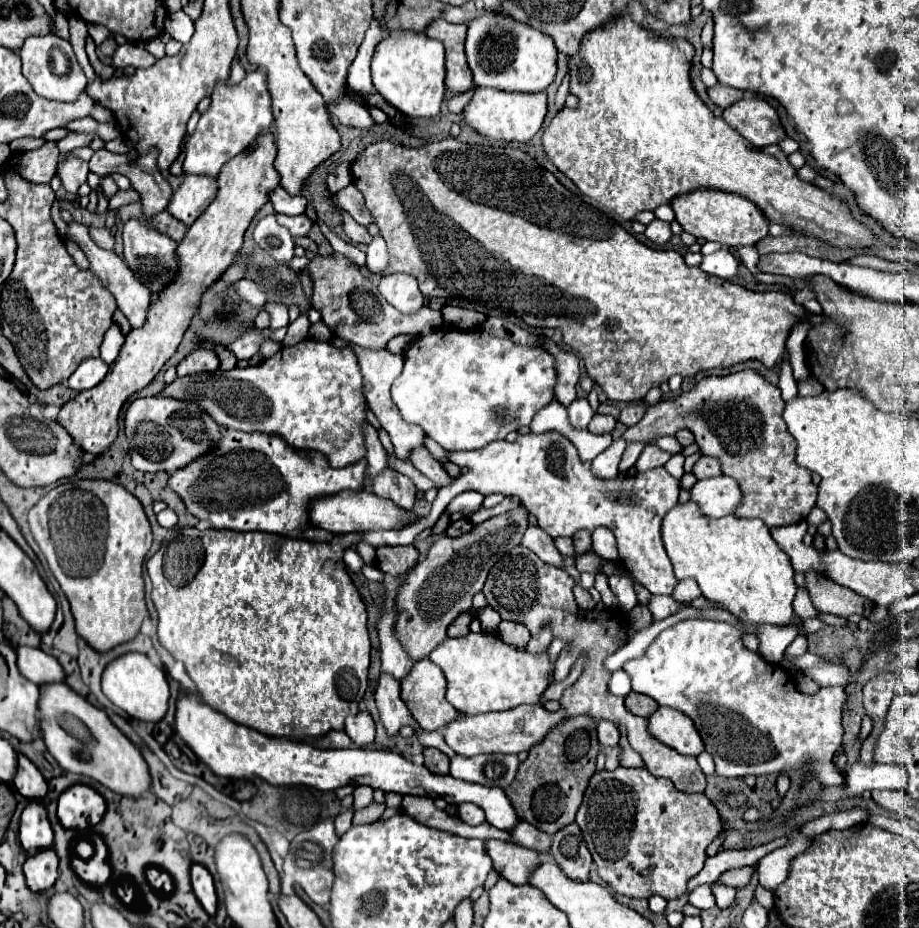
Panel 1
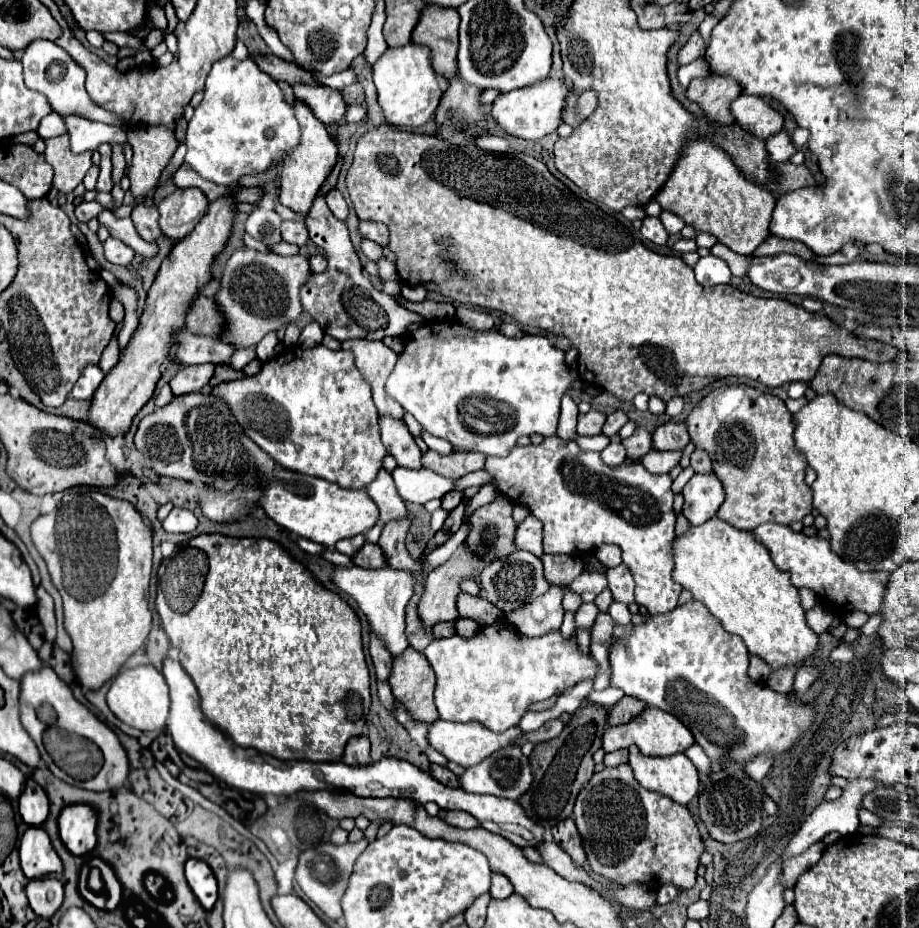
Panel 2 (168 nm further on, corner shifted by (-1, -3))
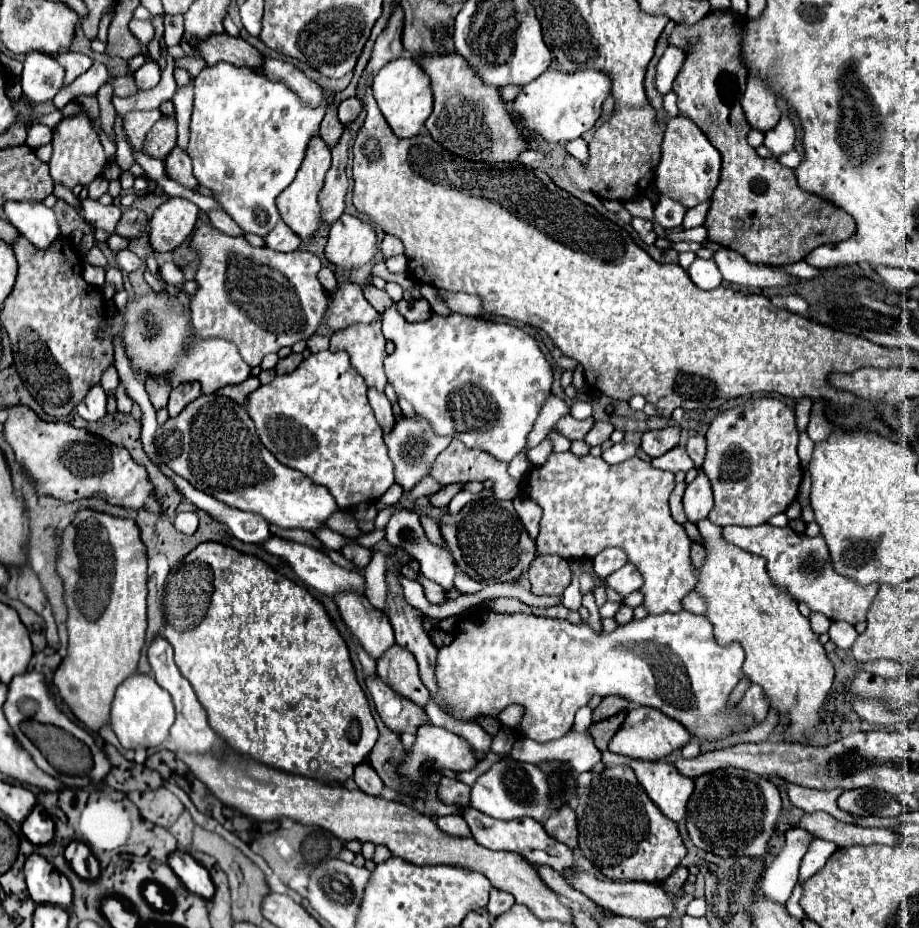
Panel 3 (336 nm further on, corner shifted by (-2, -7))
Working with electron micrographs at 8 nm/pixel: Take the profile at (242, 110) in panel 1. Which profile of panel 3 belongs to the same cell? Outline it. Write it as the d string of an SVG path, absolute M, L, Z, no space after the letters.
M226 62L206 66L194 80L196 98L190 124L188 156L192 158L192 172L198 184L212 190L212 198L228 212L234 222L244 230L258 236L266 236L280 220L276 208L276 196L294 180L304 156L308 142L318 136L320 122L326 106L306 106L298 94L280 82L264 78L252 68L238 68Z

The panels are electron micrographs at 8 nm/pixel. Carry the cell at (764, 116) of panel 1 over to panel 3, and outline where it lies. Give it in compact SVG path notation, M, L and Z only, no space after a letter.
M748 78L748 88L742 98L742 108L746 112L746 120L752 128L768 132L780 120L780 110L776 106L774 90L762 78Z

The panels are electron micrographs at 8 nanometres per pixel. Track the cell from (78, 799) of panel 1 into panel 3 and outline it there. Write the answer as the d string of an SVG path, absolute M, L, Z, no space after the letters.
M70 842L70 846L64 852L68 864L72 866L72 870L84 878L84 880L98 880L100 876L100 864L96 862L96 858L92 856L90 848L84 842Z

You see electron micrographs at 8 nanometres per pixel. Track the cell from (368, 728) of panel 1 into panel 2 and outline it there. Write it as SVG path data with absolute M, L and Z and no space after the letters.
M365 734L351 738L351 742L345 748L343 762L351 764L351 766L353 764L369 764L371 762L371 758L369 758L369 738Z

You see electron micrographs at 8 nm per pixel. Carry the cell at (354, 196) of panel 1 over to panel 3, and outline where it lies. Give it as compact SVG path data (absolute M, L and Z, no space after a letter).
M386 236L380 244L380 250L386 258L392 258L392 256L398 256L398 254L404 254L404 244L396 238L396 236Z

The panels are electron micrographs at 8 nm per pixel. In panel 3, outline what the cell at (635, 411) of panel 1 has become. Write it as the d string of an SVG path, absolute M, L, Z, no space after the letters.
M594 422L594 426L590 428L590 432L586 434L584 442L592 448L592 446L600 446L602 442L606 442L610 438L610 434L614 432L614 426L610 422Z

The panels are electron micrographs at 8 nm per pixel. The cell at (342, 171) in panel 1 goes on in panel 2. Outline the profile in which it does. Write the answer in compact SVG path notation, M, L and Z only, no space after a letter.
M337 188L329 190L329 194L325 196L325 200L327 200L327 206L331 208L331 212L335 214L335 218L339 218L339 220L345 220L347 218L349 210L347 210L347 204L343 200L343 194Z

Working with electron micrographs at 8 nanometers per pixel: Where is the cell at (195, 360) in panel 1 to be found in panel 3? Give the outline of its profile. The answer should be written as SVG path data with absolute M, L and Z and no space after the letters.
M180 384L176 390L170 394L168 402L168 414L174 418L178 416L194 398L200 396L200 386L198 384Z

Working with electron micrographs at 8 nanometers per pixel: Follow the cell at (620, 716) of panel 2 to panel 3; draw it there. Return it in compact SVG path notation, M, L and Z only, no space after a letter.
M620 712L620 714L616 714L616 716L608 718L608 720L600 720L600 722L594 722L594 724L590 726L590 734L592 734L594 744L596 744L596 748L598 748L600 752L604 752L604 750L608 748L608 742L610 742L612 736L616 734L616 730L622 726L624 718L626 718L626 712Z

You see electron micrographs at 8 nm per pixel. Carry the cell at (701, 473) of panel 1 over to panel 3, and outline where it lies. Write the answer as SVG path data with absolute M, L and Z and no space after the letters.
M692 436L686 444L688 456L694 460L696 468L702 468L704 462L704 454L706 454L706 438L704 436Z

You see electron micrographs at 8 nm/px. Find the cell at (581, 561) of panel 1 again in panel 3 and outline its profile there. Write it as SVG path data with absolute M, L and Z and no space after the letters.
M538 554L528 568L528 580L532 584L530 592L536 596L562 596L570 578L572 572L568 562L552 554Z

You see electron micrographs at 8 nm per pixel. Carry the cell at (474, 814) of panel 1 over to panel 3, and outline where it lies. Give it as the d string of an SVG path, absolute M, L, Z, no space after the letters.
M440 816L436 824L440 826L442 832L446 832L450 836L460 836L460 838L470 836L470 828L462 816Z

